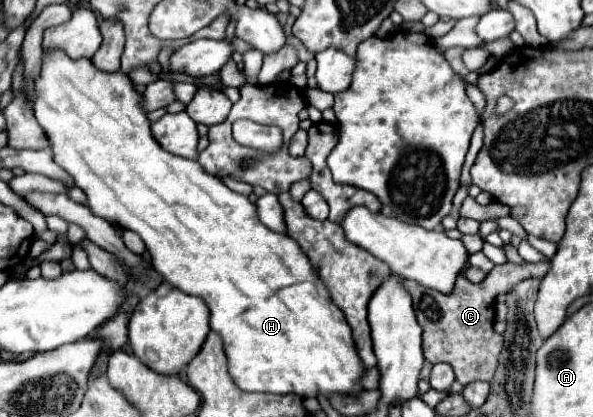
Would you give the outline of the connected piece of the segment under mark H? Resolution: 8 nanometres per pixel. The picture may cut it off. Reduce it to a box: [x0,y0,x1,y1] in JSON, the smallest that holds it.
[34,51,366,399]

